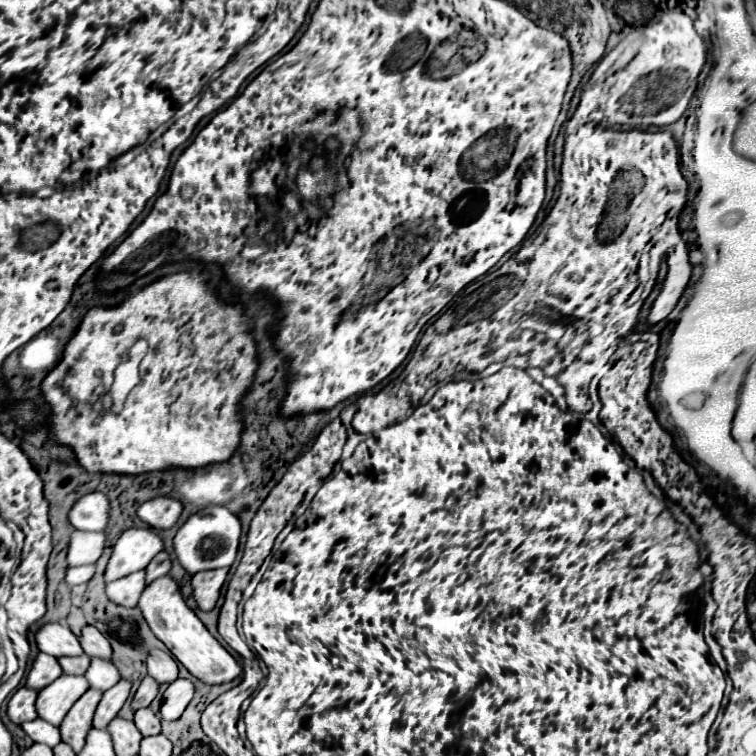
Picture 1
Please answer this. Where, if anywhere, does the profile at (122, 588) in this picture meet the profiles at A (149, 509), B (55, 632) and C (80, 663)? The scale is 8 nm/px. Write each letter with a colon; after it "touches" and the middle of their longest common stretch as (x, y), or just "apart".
A: apart
B: apart
C: apart

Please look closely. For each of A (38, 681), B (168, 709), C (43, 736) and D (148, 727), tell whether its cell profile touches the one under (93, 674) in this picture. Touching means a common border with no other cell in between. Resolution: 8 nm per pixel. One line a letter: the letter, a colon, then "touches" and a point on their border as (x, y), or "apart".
A: apart
B: apart
C: apart
D: apart

